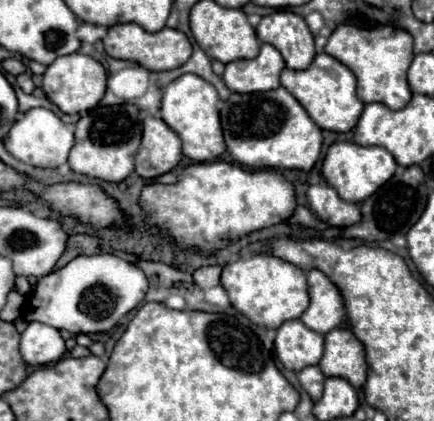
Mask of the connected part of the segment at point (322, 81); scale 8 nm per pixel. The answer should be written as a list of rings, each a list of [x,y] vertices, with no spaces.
[[[325,52],[317,54],[313,64],[307,70],[285,68],[281,72],[281,86],[285,86],[297,98],[297,102],[309,112],[311,120],[319,128],[331,130],[331,132],[349,132],[357,124],[365,106],[357,98],[353,72]]]

